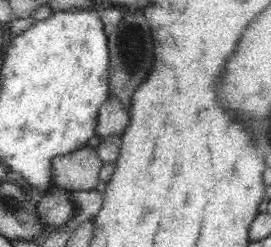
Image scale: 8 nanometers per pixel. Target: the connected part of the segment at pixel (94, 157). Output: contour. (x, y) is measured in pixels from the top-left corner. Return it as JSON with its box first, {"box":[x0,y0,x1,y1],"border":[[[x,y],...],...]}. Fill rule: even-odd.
{"box":[53,148,102,191],"border":[[[95,148],[77,149],[75,153],[53,159],[53,181],[57,187],[75,191],[93,191],[99,185],[102,159]]]}

